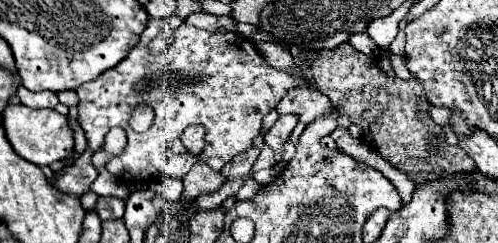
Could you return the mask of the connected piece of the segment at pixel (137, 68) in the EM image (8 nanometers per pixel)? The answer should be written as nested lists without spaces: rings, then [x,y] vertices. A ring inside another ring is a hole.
[[[151,17],[139,43],[119,65],[77,89],[77,121],[85,131],[87,149],[71,165],[53,173],[49,183],[55,185],[55,189],[75,197],[83,197],[91,191],[97,169],[89,159],[93,151],[103,145],[103,137],[111,127],[123,127],[129,143],[123,155],[107,163],[107,171],[127,183],[153,183],[163,177],[183,179],[197,161],[203,161],[213,171],[221,171],[227,161],[253,145],[261,129],[261,119],[277,109],[277,103],[289,89],[309,85],[303,67],[295,63],[291,71],[275,69],[263,61],[251,41],[229,31],[211,33],[183,23],[175,29],[171,47],[155,55],[149,51],[149,43],[161,31],[163,23]],[[137,105],[147,105],[155,111],[155,121],[145,133],[135,133],[129,125]],[[195,123],[207,129],[205,149],[199,157],[189,153],[181,141],[181,133]]]

